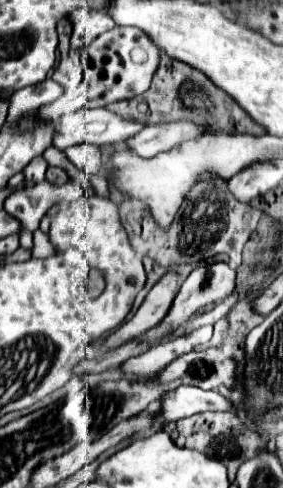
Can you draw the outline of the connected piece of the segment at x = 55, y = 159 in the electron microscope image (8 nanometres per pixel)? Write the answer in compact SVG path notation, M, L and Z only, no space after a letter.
M54 146L45 149L43 157L45 157L45 161L47 161L49 165L57 165L57 167L63 167L63 169L67 169L67 167L71 165L71 161L67 159L67 155Z

